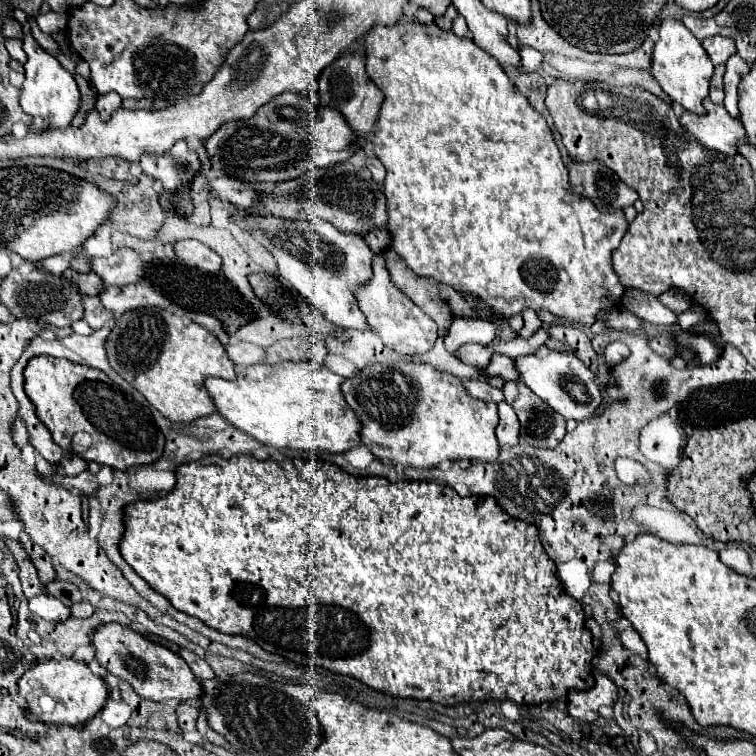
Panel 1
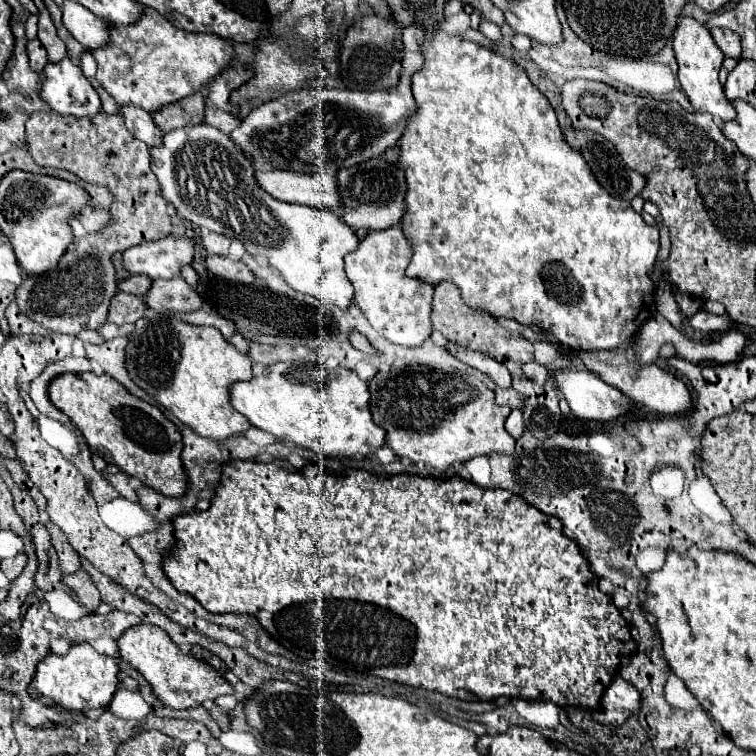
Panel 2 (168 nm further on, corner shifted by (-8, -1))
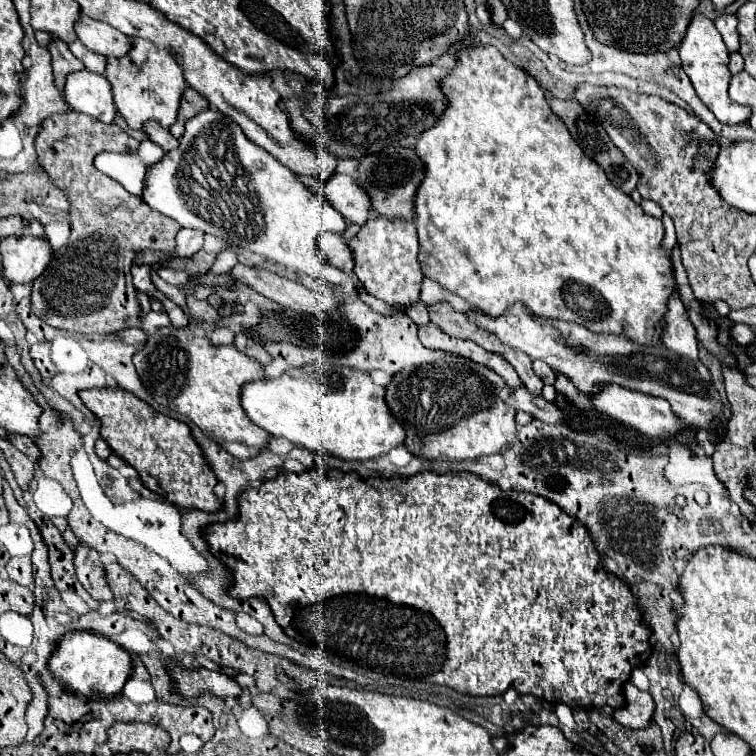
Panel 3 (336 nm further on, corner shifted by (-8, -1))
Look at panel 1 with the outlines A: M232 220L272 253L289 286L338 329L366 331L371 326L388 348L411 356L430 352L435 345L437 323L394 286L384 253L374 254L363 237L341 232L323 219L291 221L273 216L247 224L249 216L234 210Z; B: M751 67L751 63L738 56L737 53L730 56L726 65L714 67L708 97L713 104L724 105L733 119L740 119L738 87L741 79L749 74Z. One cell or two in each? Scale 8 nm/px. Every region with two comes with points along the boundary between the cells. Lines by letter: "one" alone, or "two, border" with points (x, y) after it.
A: two, border (374, 254), (371, 263), (370, 280), (355, 292), (360, 311), (369, 325)
B: two, border (726, 65), (723, 74), (724, 104)

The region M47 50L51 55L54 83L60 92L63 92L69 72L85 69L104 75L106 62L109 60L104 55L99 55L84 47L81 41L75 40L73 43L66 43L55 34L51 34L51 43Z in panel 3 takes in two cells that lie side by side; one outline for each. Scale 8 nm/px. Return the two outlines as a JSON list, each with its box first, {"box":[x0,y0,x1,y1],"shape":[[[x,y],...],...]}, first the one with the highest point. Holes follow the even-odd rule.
[{"box":[47,34,84,92],"shape":[[[51,34],[51,43],[49,43],[47,50],[51,55],[54,83],[60,92],[63,92],[67,74],[84,69],[83,63],[71,53],[69,44],[60,40],[55,34]]]},{"box":[68,40,109,75],"shape":[[[75,40],[73,43],[68,44],[71,53],[79,61],[82,61],[85,70],[104,75],[106,62],[109,60],[108,58],[104,55],[99,55],[99,53],[94,53],[94,51],[90,51],[90,49],[83,46],[81,41]]]}]

